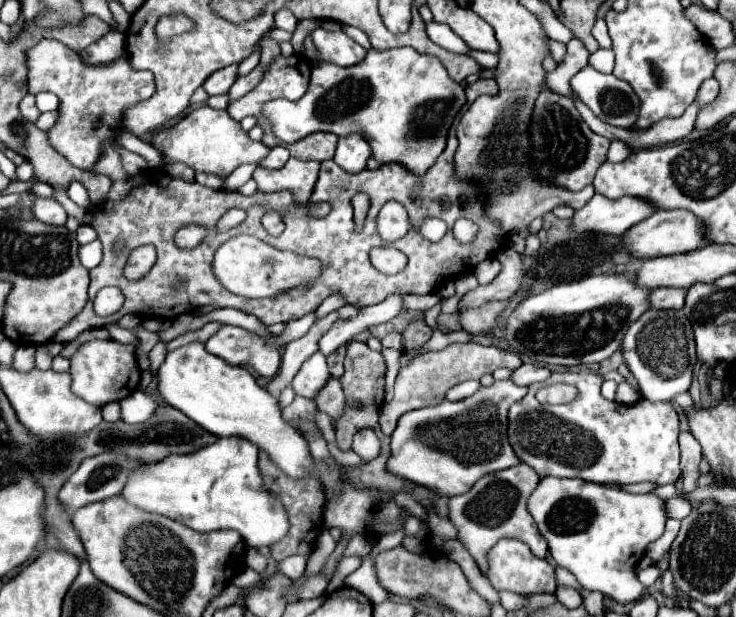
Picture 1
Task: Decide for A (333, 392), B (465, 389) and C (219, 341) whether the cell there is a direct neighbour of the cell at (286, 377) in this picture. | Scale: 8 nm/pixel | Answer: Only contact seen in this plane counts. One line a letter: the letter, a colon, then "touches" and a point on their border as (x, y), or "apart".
A: apart
B: apart
C: touches (301, 336)

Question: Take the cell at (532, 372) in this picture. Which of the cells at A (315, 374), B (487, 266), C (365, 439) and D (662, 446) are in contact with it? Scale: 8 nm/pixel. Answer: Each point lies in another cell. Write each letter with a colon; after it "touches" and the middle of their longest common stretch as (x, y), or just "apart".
A: apart
B: apart
C: apart
D: touches (540, 382)

